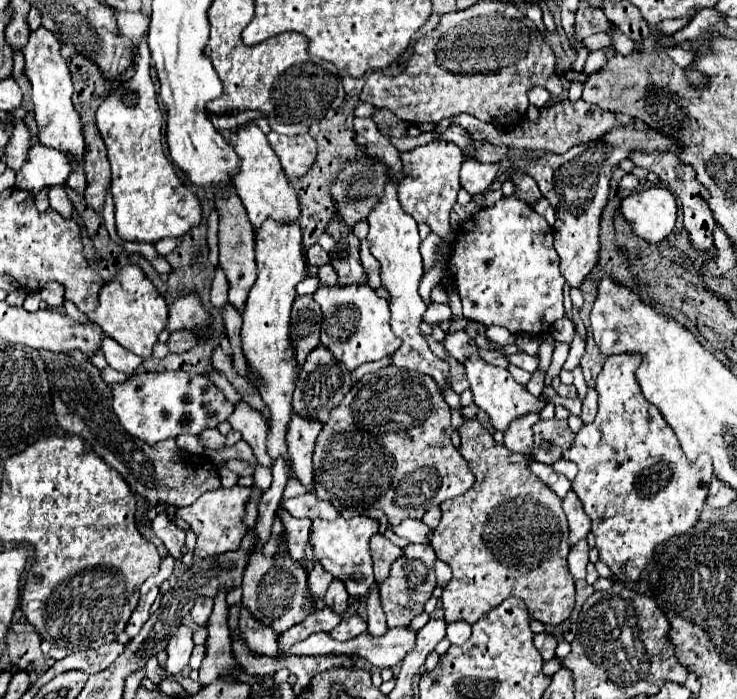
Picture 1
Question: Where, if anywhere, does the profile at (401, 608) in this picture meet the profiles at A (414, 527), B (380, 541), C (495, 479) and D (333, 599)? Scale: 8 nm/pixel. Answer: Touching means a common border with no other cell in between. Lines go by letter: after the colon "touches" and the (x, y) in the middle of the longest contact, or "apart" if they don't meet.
A: touches (419, 543)
B: touches (390, 566)
C: touches (434, 550)
D: apart

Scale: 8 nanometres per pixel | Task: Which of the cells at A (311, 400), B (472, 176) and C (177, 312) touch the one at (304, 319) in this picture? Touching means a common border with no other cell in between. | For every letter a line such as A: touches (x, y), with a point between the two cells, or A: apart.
A: touches (308, 354)
B: apart
C: apart

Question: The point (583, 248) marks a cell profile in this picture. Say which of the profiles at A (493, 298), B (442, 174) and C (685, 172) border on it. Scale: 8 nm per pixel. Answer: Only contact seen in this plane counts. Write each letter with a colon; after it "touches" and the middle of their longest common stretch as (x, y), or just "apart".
A: touches (558, 256)
B: apart
C: touches (653, 152)

